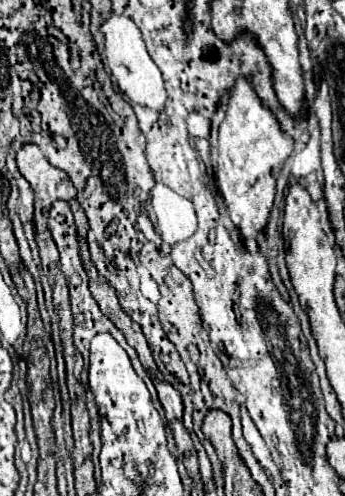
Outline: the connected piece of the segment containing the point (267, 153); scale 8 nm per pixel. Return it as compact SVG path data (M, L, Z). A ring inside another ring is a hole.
M239 77L229 95L225 121L219 125L219 155L215 175L225 211L245 241L253 241L261 231L265 231L275 197L273 173L281 173L283 161L291 155L291 151L293 139L279 129L277 119L261 105L251 83Z

